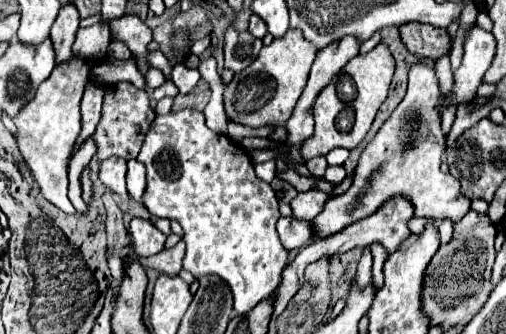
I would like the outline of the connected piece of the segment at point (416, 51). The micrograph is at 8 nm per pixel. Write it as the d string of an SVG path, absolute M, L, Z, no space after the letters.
M408 22L400 26L400 38L402 38L402 44L416 58L438 60L440 56L450 52L450 36L446 28L428 26L422 22Z

